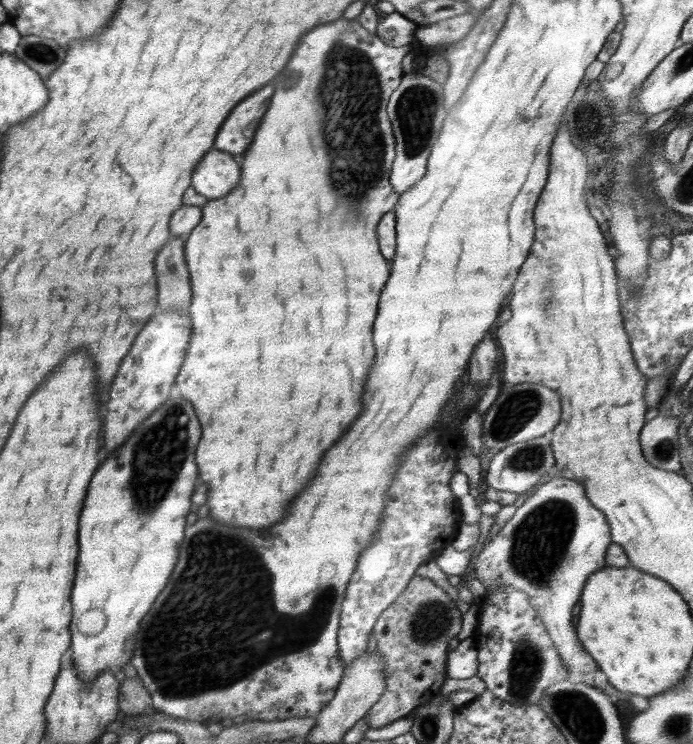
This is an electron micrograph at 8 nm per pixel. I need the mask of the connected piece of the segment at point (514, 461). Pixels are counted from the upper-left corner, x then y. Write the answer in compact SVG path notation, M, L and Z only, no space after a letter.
M552 432L499 450L490 461L486 474L486 484L496 490L514 492L518 495L538 485L540 478L550 472L555 466L551 447L551 434Z

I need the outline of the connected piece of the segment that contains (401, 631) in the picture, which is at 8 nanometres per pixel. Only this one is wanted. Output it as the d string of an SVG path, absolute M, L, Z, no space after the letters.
M413 576L408 586L396 600L378 617L372 630L376 637L378 655L384 659L386 690L380 700L370 707L365 719L370 728L380 728L406 717L412 710L430 703L440 695L442 684L447 679L448 642L455 640L460 632L463 613L456 605L458 599L452 591L445 591L436 583L422 576Z

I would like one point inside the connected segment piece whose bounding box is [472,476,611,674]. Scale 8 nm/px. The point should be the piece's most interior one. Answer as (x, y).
(557, 538)

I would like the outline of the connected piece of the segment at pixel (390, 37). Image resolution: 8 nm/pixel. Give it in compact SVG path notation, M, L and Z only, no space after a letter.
M392 12L377 24L376 34L388 46L401 47L414 42L418 24L399 12Z

